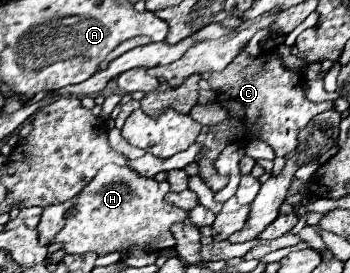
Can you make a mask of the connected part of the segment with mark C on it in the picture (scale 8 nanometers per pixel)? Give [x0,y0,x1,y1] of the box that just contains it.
[197,47,333,193]

